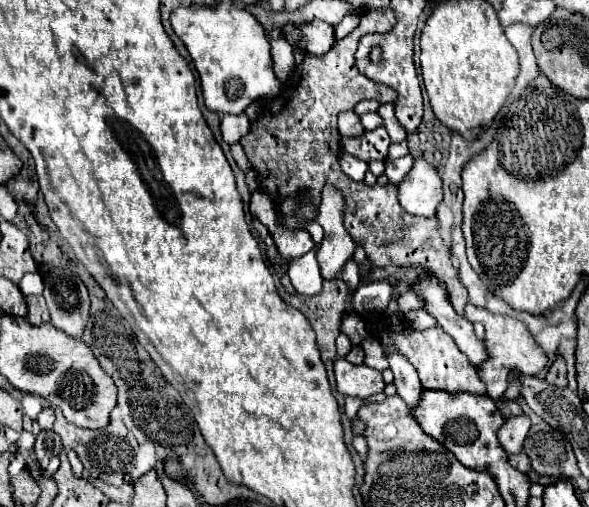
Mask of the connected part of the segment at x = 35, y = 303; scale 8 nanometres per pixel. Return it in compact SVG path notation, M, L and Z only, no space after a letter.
M28 295L26 297L26 305L28 305L28 321L34 325L42 325L50 321L48 309L46 309L46 301L42 295Z

